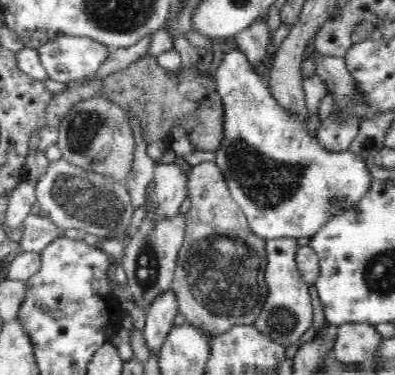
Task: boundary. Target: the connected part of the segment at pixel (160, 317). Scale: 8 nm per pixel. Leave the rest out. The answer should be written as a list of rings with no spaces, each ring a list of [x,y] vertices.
[[[166,289],[151,301],[146,310],[146,321],[143,328],[146,345],[152,353],[160,353],[165,338],[173,326],[174,316],[179,310],[177,295],[173,289]]]

